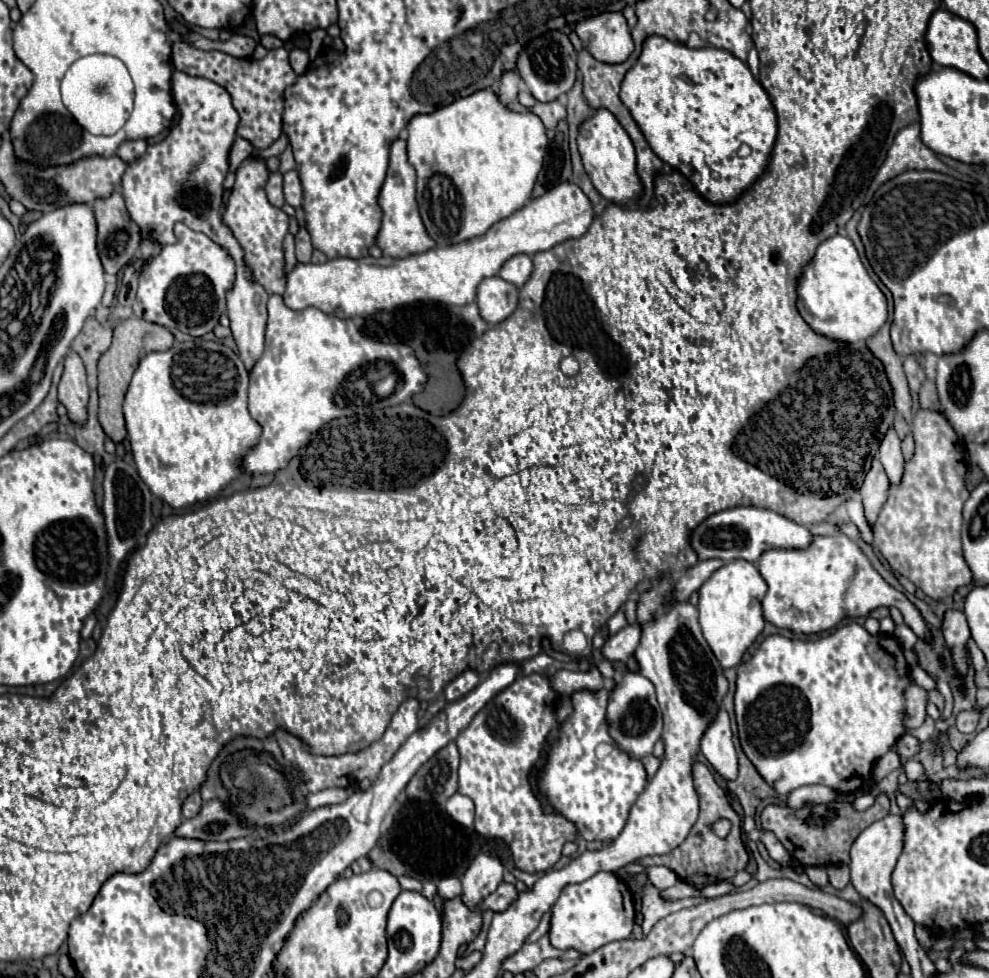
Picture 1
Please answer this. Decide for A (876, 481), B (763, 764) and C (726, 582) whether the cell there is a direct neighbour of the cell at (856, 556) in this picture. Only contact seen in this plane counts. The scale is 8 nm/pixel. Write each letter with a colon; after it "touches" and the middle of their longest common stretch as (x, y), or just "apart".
A: apart
B: touches (899, 641)
C: touches (766, 590)

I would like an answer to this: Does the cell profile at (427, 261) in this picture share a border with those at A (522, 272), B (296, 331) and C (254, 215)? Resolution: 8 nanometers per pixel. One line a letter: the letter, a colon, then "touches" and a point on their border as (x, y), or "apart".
A: touches (511, 257)
B: touches (317, 308)
C: touches (284, 285)

